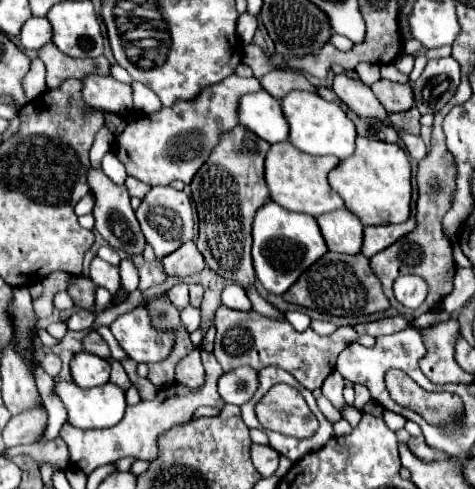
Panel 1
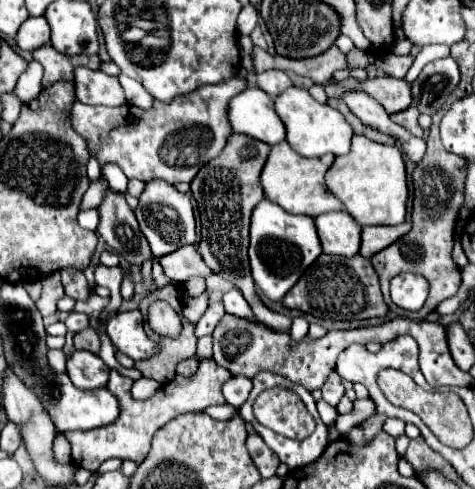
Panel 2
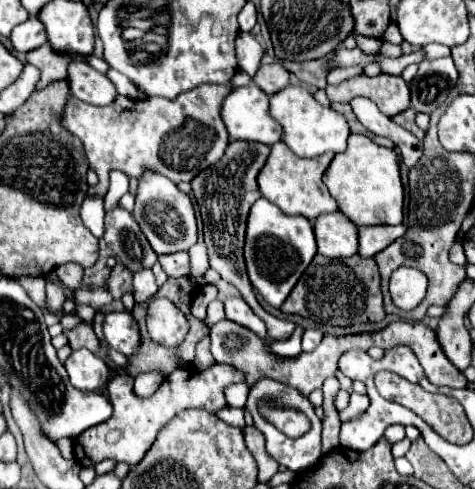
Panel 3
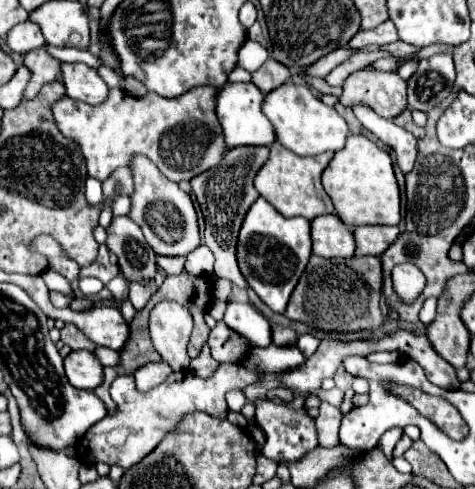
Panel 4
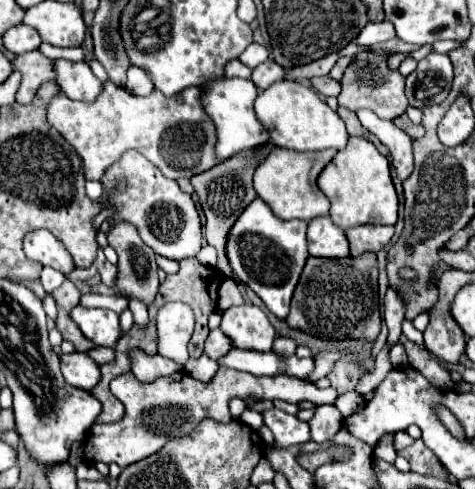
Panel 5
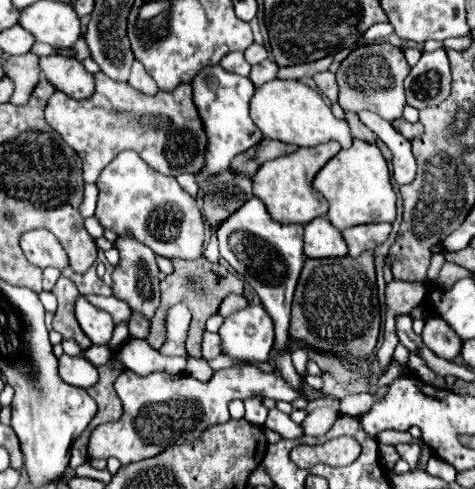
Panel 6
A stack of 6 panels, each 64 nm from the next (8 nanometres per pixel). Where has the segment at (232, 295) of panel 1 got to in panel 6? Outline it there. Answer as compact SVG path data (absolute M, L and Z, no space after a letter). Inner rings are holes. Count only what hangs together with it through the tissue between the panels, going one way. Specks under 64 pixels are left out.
M256 302L226 316L218 334L224 352L240 362L264 362L274 346L274 324L264 306Z

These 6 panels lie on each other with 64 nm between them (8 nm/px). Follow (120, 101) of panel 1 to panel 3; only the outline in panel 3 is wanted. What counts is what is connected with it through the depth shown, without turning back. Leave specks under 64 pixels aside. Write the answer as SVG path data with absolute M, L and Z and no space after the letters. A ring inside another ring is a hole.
M72 62L68 68L70 92L78 100L94 106L108 106L116 98L116 86L106 74L100 74L90 64Z

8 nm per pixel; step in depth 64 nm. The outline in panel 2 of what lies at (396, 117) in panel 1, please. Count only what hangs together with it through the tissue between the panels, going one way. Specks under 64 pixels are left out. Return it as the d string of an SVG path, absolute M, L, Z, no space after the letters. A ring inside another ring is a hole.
M410 106L408 110L398 112L398 114L392 114L390 118L392 118L396 124L404 126L408 132L412 132L414 136L420 138L420 136L422 136L422 128L420 128L420 124L418 124L418 116L420 116L418 108L416 108L416 106Z

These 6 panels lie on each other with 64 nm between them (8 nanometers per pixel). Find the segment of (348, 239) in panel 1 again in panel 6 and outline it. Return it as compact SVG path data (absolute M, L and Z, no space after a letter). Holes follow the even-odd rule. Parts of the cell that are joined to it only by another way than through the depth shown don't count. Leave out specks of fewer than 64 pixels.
M326 216L306 224L304 254L308 258L334 258L348 254L342 232L330 224Z

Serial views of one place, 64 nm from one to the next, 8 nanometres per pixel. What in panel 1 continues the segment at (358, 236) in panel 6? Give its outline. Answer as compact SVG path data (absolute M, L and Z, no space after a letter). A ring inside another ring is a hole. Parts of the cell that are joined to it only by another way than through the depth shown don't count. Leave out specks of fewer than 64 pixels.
M408 218L402 224L386 224L386 226L366 226L364 228L364 244L362 244L362 254L366 258L374 256L376 252L388 248L394 244L398 238L406 236L416 228L416 218Z

